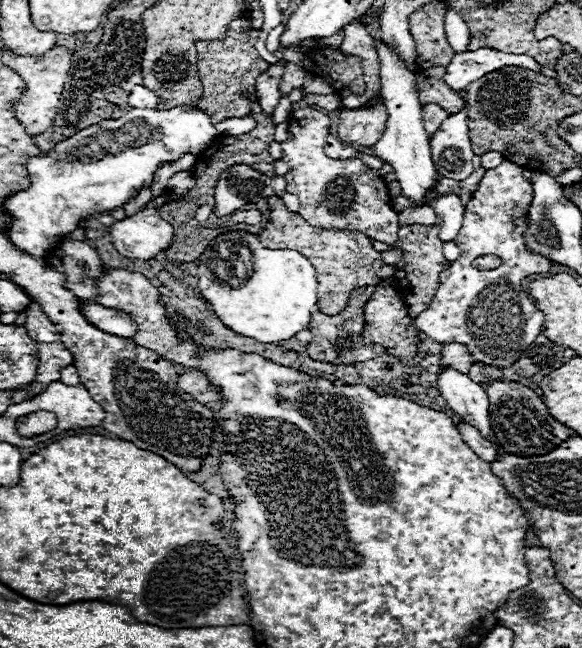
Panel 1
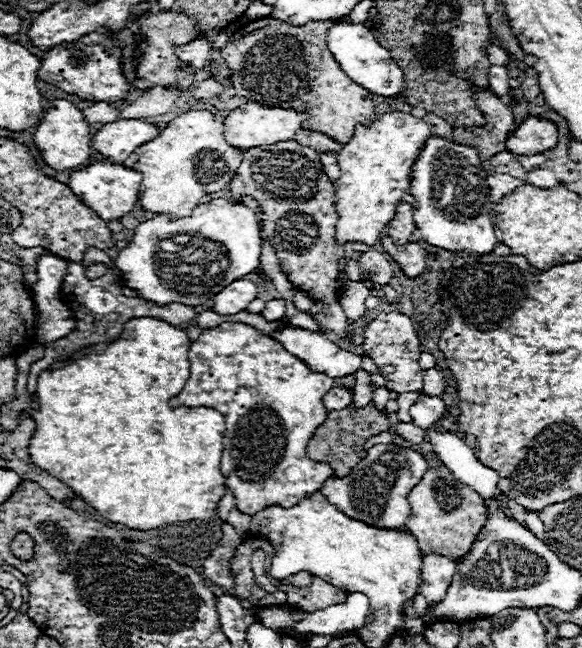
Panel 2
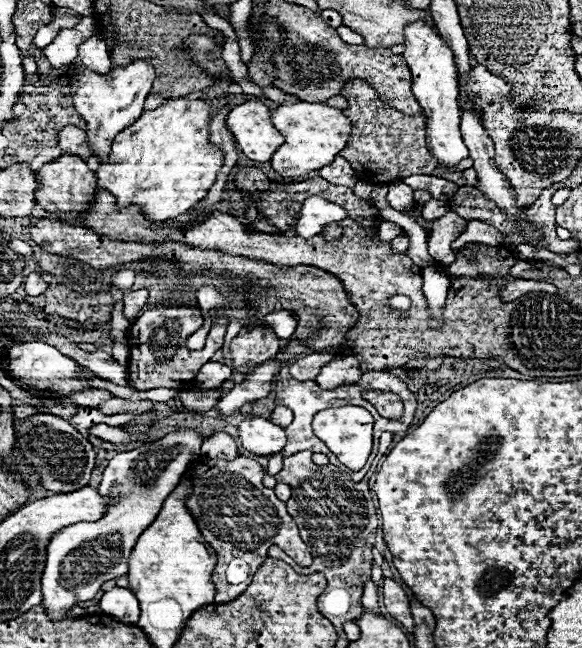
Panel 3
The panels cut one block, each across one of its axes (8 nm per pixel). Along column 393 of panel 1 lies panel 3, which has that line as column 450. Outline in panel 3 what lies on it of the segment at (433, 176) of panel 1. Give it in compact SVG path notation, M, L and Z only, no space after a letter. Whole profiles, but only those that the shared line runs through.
M410 22L404 28L404 52L412 70L412 92L416 94L426 116L426 144L428 150L446 168L456 166L462 158L468 158L468 148L460 134L460 110L458 110L458 70L448 44L438 36L432 22Z

